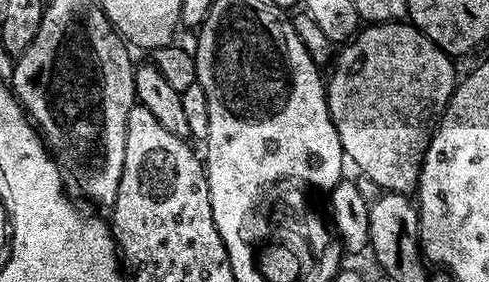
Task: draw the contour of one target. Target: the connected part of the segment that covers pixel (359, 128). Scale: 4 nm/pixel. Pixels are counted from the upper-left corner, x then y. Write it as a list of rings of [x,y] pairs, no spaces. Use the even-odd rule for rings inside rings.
[[[373,23],[368,27],[362,28],[348,43],[340,46],[341,54],[336,54],[332,62],[331,70],[333,74],[328,74],[327,84],[325,87],[325,98],[329,104],[329,114],[335,125],[335,131],[339,135],[342,154],[354,161],[356,168],[373,179],[379,185],[381,190],[387,193],[404,193],[412,194],[417,187],[419,171],[421,170],[421,156],[425,153],[425,148],[429,146],[430,136],[435,128],[435,122],[444,113],[445,108],[449,105],[449,100],[453,94],[455,86],[458,84],[459,76],[453,70],[454,58],[445,53],[432,41],[424,35],[412,23]]]

